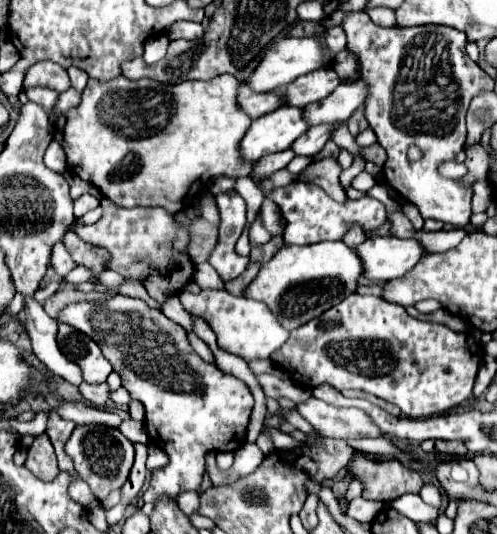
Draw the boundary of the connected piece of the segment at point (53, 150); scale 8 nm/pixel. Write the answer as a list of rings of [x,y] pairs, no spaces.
[[[52,142],[44,154],[44,164],[50,166],[52,170],[64,174],[68,172],[68,164],[66,164],[66,154],[64,154],[64,148],[58,144],[58,142]]]

